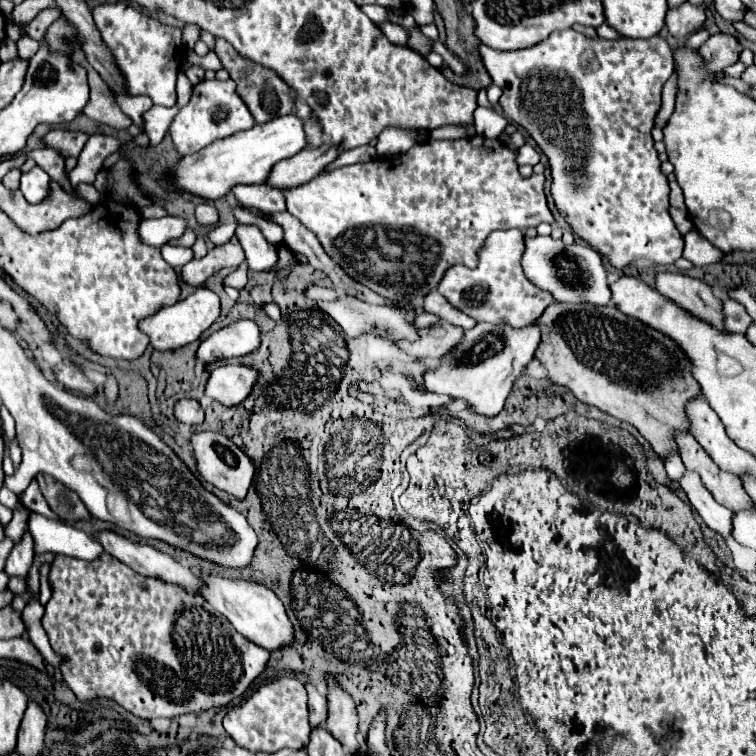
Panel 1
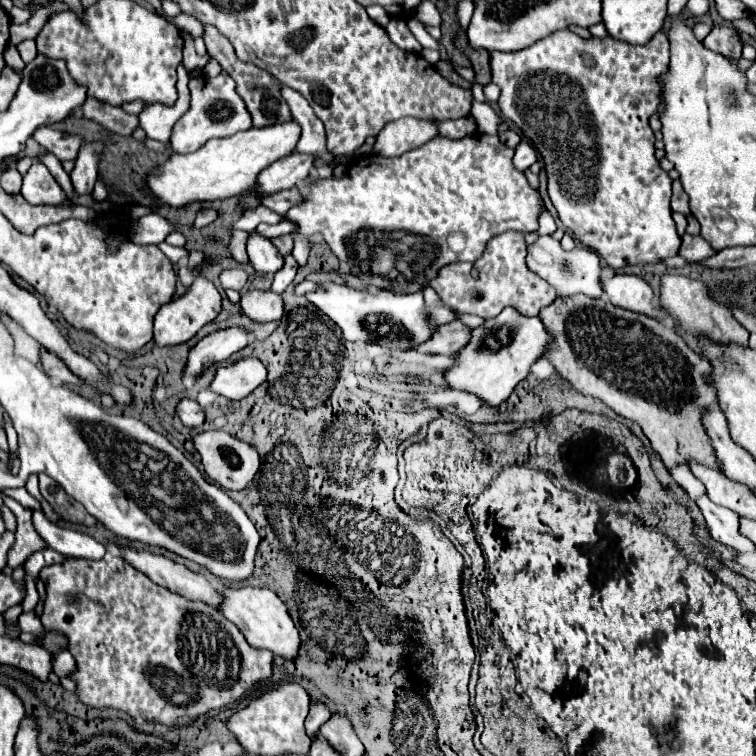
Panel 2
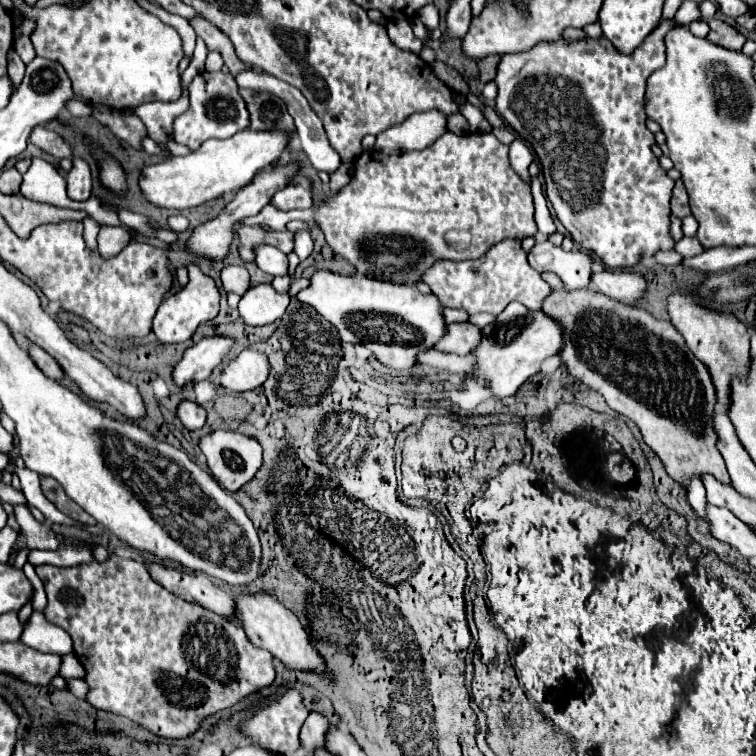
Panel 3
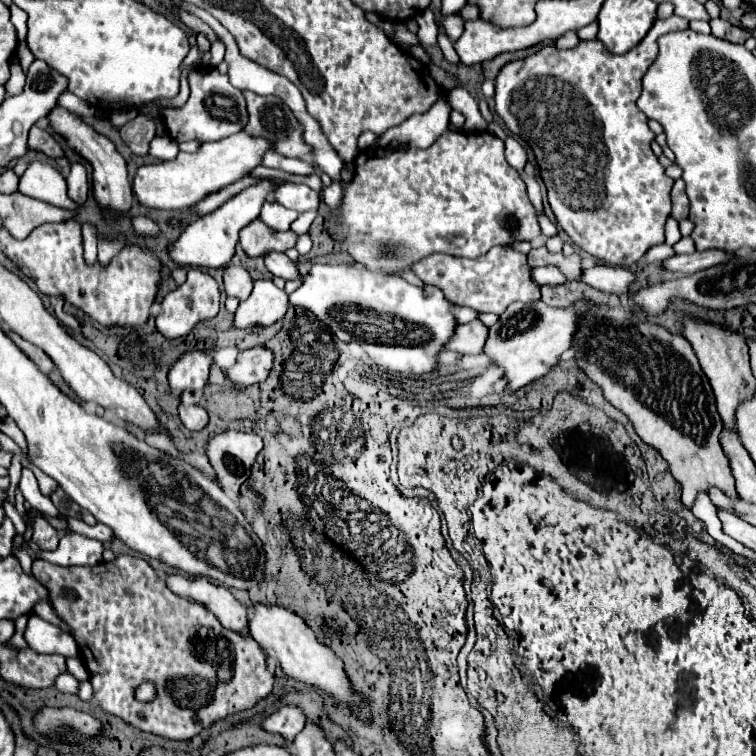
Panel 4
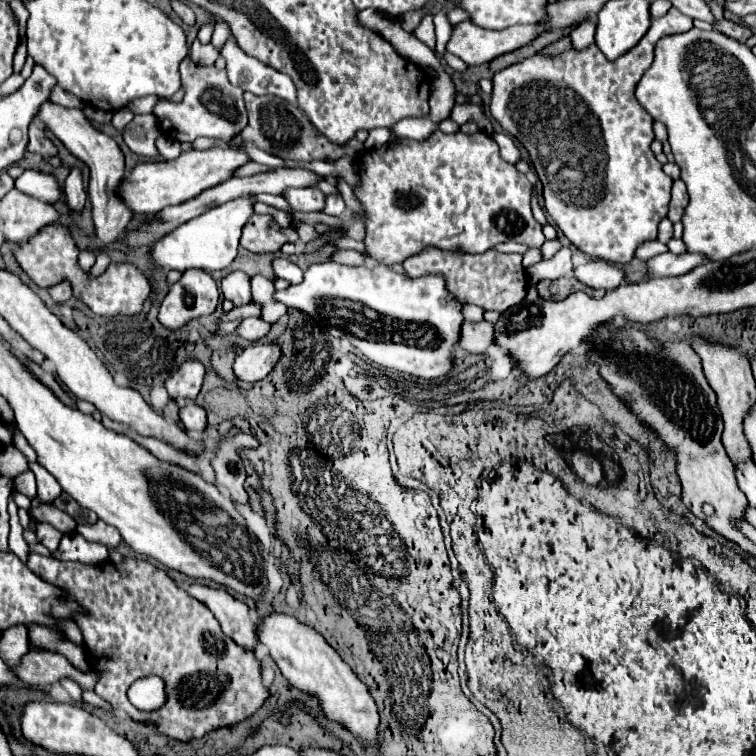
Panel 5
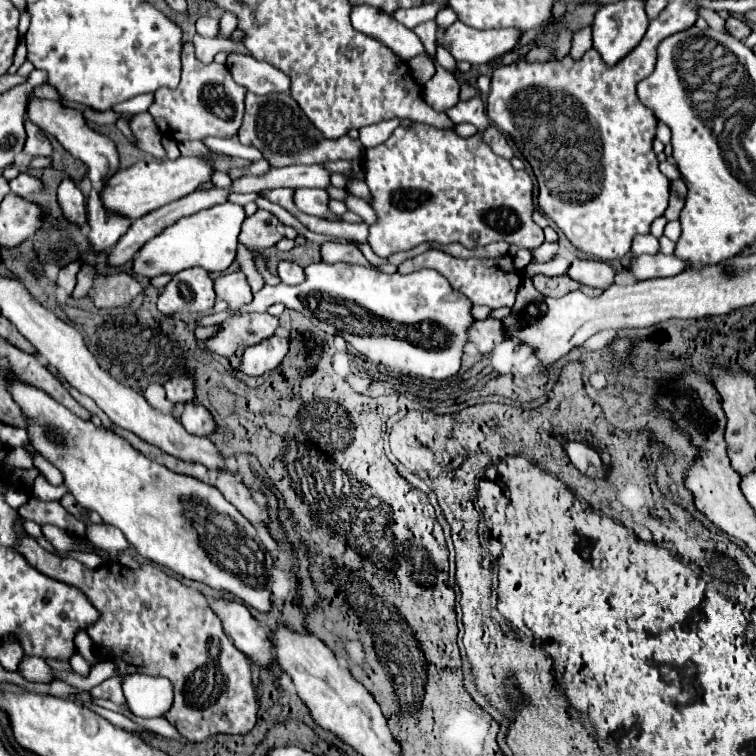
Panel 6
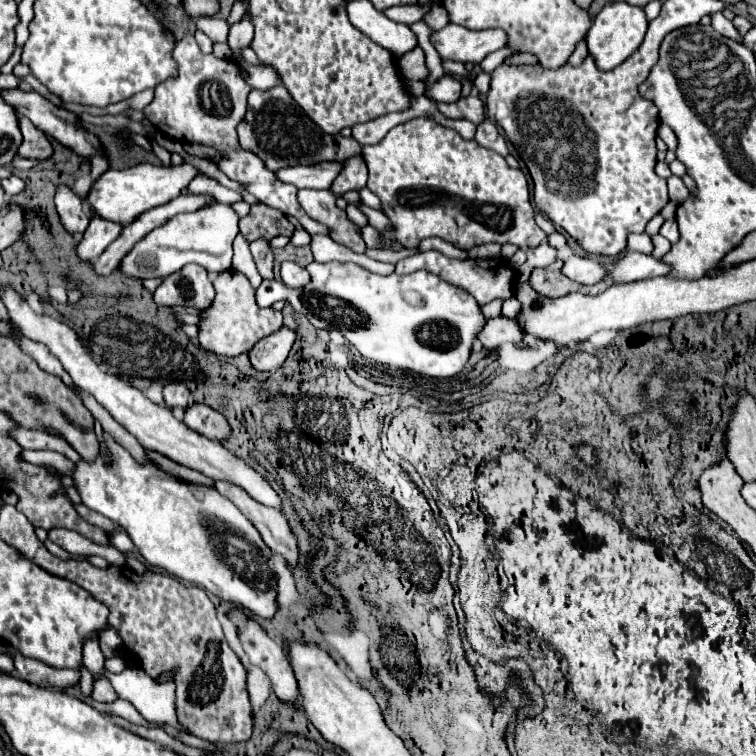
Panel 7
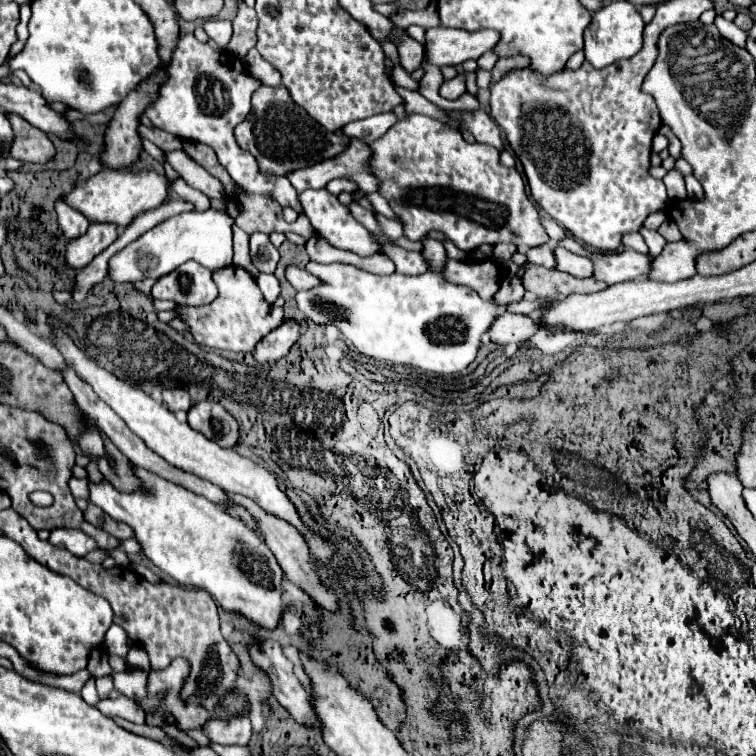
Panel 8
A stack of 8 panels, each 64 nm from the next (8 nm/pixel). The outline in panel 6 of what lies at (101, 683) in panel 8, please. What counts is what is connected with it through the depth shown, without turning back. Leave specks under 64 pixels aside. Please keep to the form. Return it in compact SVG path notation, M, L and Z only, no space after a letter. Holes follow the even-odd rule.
M28 534L18 544L18 552L26 558L28 564L38 568L44 576L76 586L90 604L100 612L100 618L86 626L90 640L96 646L100 660L110 660L116 666L116 674L92 688L94 698L106 698L116 702L118 706L126 706L126 698L122 694L122 678L126 674L150 674L150 676L166 676L174 686L174 704L164 714L164 718L190 742L202 742L208 736L226 732L226 734L248 734L256 722L258 712L258 694L254 688L252 668L248 664L248 656L240 652L232 640L224 634L218 616L210 610L208 600L202 592L180 584L176 578L162 572L160 566L142 564L138 570L118 564L116 560L108 560L96 570L90 570L82 562L74 558L62 558L46 552L36 544L36 540Z

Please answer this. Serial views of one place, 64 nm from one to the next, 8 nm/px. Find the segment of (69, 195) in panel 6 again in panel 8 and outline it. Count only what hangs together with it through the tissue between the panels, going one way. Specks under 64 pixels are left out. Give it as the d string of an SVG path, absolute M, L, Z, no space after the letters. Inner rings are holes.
M62 198L56 200L56 214L58 214L58 224L64 230L64 236L68 240L74 240L88 230L90 220L86 216L82 216L76 208L68 206Z

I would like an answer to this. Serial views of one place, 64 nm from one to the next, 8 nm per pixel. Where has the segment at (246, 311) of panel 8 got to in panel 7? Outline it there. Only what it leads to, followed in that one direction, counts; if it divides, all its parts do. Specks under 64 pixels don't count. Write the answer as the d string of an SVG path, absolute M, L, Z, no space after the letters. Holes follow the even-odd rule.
M230 268L228 272L220 272L214 278L214 284L216 300L208 310L204 310L198 336L204 350L210 350L218 356L238 356L242 352L248 352L260 338L282 328L282 312L276 312L272 308L258 308L256 292L242 272L234 268Z

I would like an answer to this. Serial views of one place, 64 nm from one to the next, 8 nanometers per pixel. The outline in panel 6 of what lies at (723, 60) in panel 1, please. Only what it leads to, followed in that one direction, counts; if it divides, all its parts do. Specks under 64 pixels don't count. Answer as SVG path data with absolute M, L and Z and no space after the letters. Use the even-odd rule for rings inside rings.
M728 18L728 20L726 20L726 32L728 32L730 36L738 38L738 40L744 40L752 30L750 30L750 26L748 26L746 22L742 22L742 20L738 20L738 18Z

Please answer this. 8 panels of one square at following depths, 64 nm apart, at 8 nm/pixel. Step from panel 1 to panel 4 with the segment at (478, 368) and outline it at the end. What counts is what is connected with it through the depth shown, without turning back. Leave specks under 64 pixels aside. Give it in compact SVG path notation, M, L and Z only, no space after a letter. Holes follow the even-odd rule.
M544 302L536 304L510 304L500 320L488 328L488 340L484 354L490 364L500 368L506 390L516 392L530 380L542 378L556 364L558 356L572 344L572 330L576 328L576 316L582 316L588 304L574 304L572 308L548 308Z

